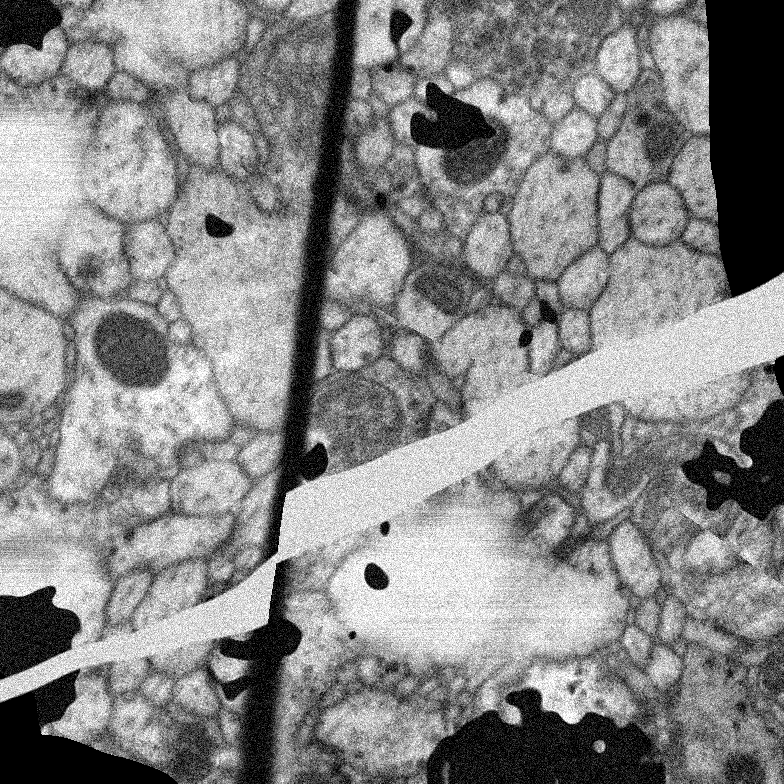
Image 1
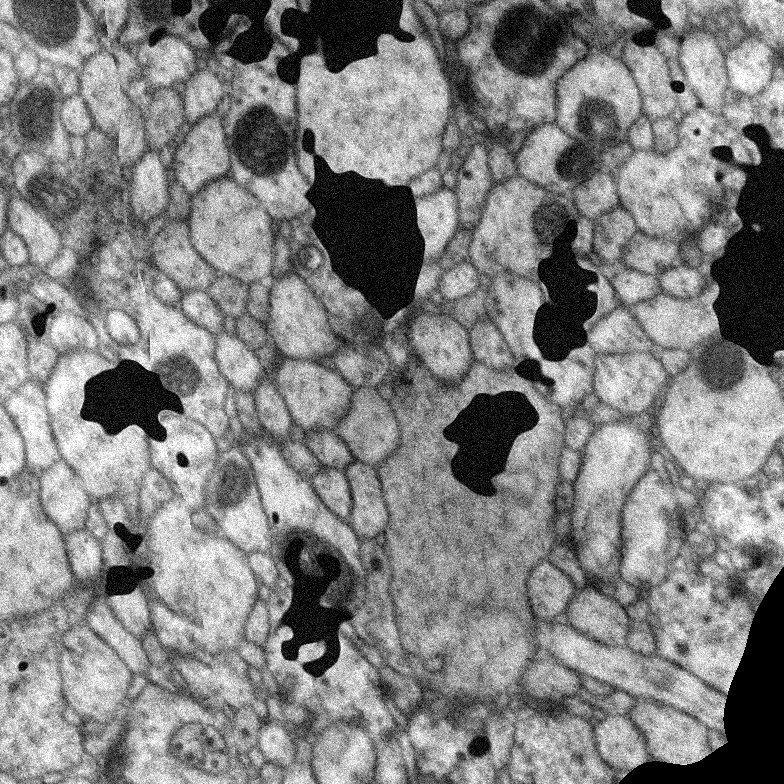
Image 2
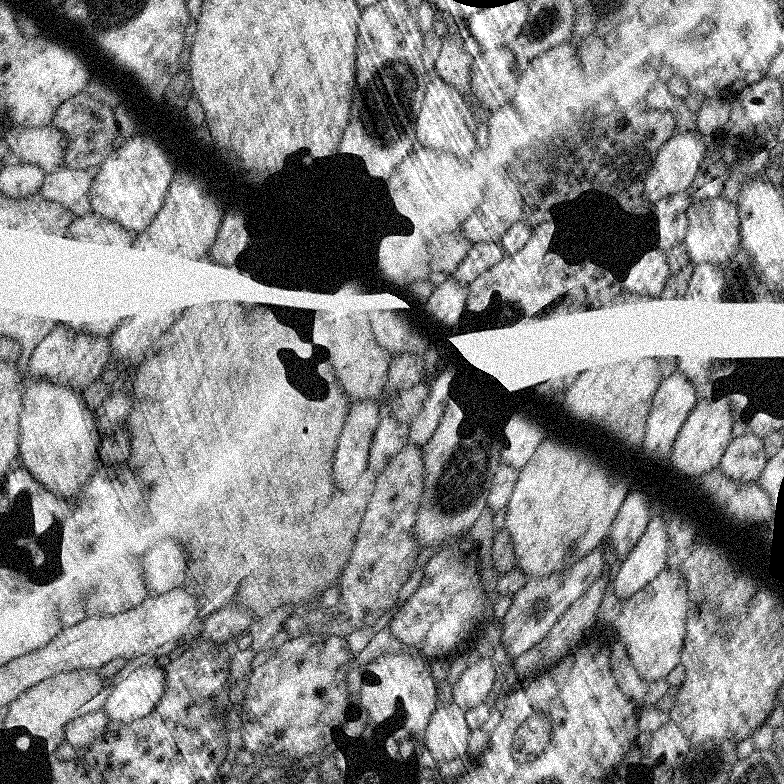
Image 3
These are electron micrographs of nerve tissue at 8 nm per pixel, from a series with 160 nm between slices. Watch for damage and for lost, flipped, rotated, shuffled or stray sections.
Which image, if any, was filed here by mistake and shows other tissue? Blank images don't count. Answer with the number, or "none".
none

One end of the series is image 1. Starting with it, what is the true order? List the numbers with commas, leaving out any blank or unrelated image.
1, 3, 2

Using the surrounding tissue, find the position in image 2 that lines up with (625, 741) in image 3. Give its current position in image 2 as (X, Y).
(122, 771)

